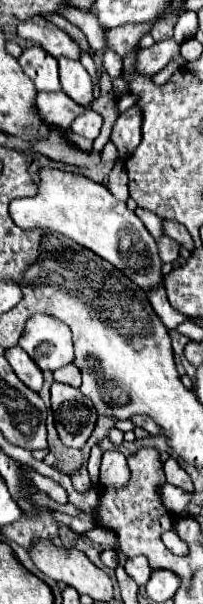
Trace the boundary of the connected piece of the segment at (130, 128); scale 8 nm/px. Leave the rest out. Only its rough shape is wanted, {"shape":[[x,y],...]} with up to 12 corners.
{"shape":[[136,105],[116,119],[110,139],[122,159],[142,139]]}

